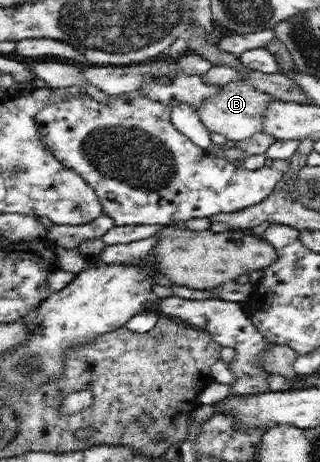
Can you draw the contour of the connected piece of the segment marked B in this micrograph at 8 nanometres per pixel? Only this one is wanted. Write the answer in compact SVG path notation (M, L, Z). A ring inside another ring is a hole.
M238 78L213 90L207 98L203 98L203 102L197 104L196 110L209 132L217 132L217 134L223 134L227 140L239 142L264 132L266 116L278 102L275 95L259 90Z

